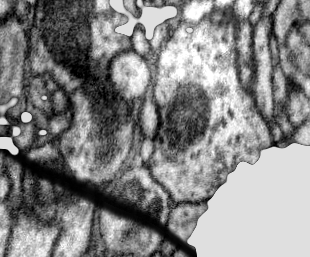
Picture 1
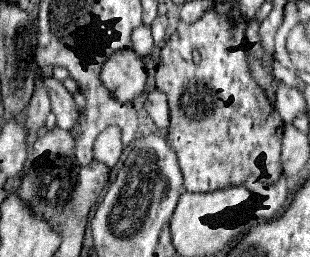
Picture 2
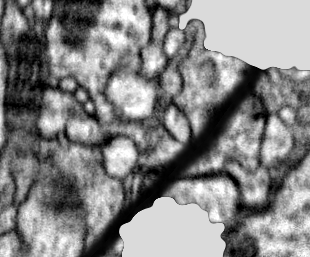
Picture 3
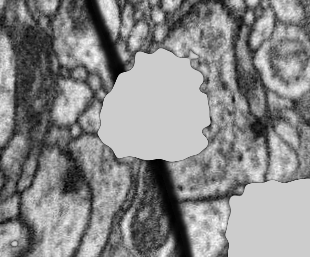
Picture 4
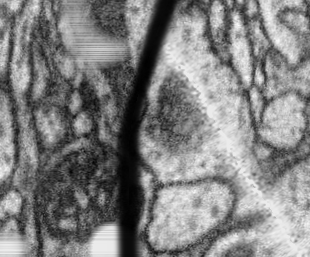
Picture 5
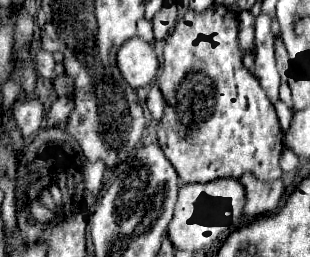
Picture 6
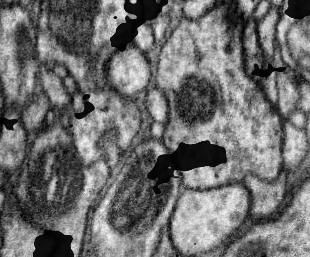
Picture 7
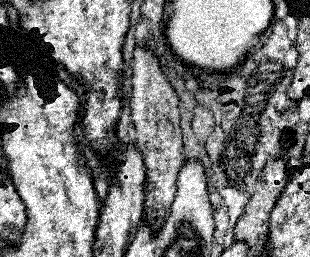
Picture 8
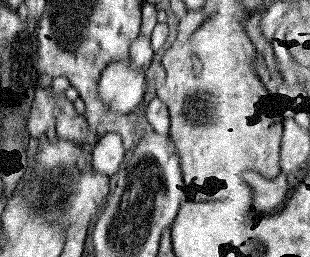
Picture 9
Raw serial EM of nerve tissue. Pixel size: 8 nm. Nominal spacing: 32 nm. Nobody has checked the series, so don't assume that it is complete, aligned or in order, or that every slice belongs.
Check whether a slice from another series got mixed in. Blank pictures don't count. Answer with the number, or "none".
8

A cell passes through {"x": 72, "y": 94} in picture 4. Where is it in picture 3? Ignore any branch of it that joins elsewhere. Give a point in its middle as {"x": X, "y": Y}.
{"x": 56, "y": 105}

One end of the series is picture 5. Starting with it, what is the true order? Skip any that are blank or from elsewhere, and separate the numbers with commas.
5, 6, 1, 7, 2, 9, 3, 4

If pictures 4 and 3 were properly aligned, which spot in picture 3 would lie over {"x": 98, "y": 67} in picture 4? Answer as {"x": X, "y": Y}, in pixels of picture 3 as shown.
{"x": 87, "y": 79}

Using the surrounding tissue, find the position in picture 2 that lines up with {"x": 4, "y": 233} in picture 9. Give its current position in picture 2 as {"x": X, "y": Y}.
{"x": 4, "y": 226}

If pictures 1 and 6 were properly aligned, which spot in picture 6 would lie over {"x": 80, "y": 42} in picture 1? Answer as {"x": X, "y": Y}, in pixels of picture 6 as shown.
{"x": 86, "y": 31}

